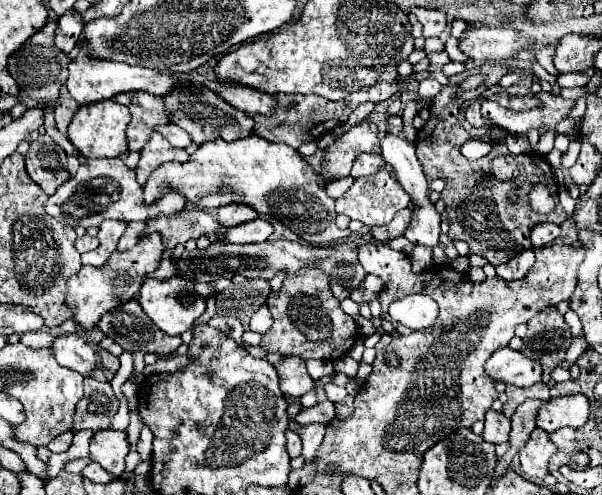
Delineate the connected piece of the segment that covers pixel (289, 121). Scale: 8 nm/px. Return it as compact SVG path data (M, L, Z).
M377 83L373 87L365 87L361 91L355 91L339 101L327 101L321 99L317 95L285 95L279 93L275 95L279 105L277 111L273 111L271 115L253 115L253 119L259 123L255 125L255 135L267 139L267 141L275 141L275 143L285 143L293 149L297 149L299 145L307 143L307 141L317 141L323 133L335 129L337 125L345 123L347 117L351 115L351 111L355 107L359 107L361 103L379 103L389 99L393 93L399 91L399 83Z

